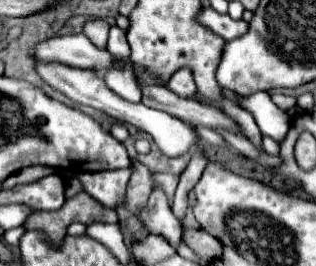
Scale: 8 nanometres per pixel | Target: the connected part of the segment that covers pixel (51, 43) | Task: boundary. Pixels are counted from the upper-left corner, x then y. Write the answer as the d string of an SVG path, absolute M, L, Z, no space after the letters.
M82 33L40 41L32 49L32 57L46 63L58 61L80 69L96 69L98 73L104 73L112 63L110 53L106 49L96 49Z

